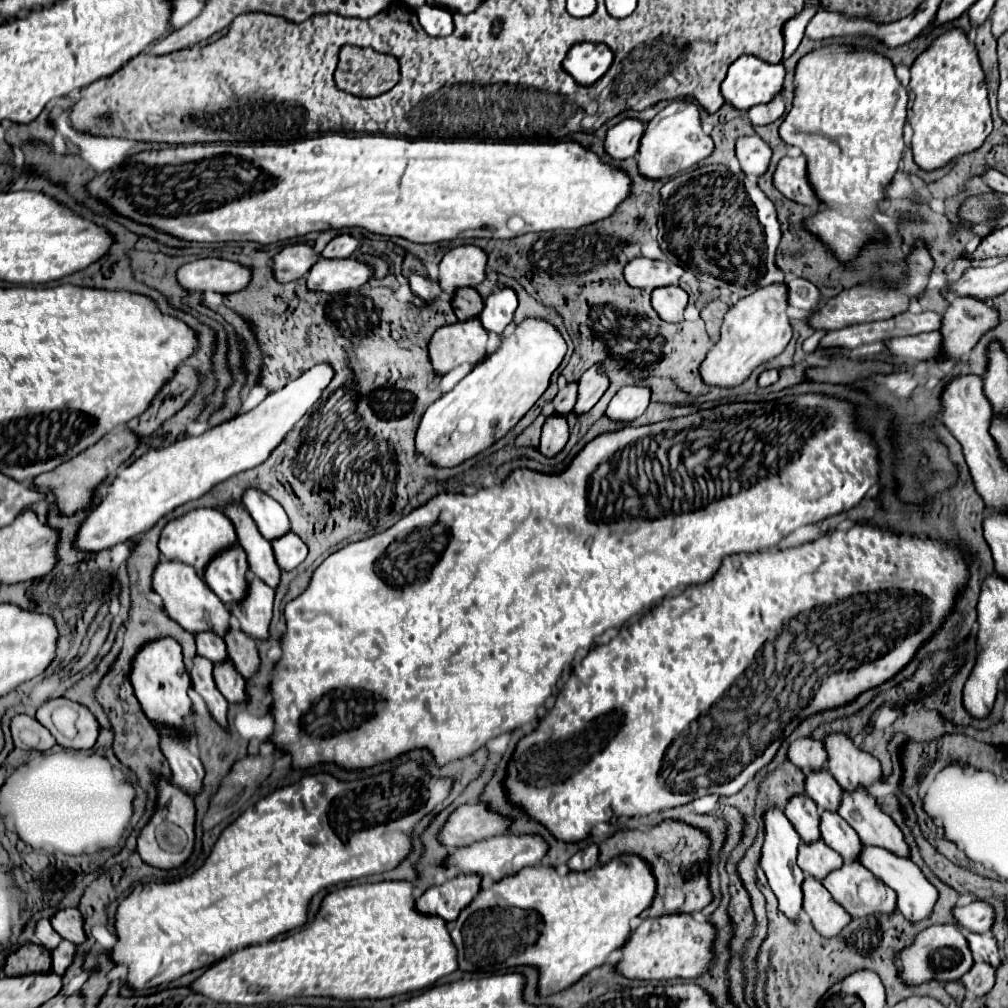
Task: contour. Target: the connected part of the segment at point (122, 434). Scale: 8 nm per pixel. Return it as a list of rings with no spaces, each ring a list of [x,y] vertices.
[[[117,426],[115,430],[111,430],[111,434],[105,434],[95,446],[89,446],[87,450],[83,450],[83,454],[77,454],[75,458],[71,458],[71,462],[63,462],[55,470],[47,474],[39,474],[39,478],[33,478],[33,484],[37,488],[51,490],[51,494],[55,496],[55,508],[59,510],[59,514],[71,516],[91,502],[93,488],[99,486],[113,470],[117,470],[117,466],[121,466],[133,454],[137,442],[139,438],[135,434],[131,434],[125,426]]]

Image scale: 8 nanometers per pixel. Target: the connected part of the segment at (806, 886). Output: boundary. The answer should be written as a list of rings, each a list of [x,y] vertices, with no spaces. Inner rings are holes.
[[[811,876],[803,880],[803,910],[811,918],[813,928],[823,936],[837,936],[851,920],[851,916],[831,898],[823,884]]]

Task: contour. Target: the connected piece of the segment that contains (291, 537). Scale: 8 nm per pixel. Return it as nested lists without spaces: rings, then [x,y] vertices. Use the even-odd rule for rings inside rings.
[[[291,530],[287,534],[283,534],[283,536],[279,536],[277,540],[273,540],[271,544],[273,544],[275,560],[277,560],[281,570],[297,568],[307,556],[305,542],[297,534],[293,534]]]

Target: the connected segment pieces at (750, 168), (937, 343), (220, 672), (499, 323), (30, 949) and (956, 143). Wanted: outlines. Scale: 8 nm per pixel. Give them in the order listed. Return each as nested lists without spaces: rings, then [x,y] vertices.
[[[743,136],[737,142],[737,158],[747,176],[761,176],[771,160],[771,148],[757,136]]]
[[[927,332],[927,334],[917,334],[917,336],[893,338],[885,344],[897,358],[911,358],[915,362],[939,364],[943,362],[941,342],[943,342],[943,336],[939,332]]]
[[[229,658],[215,664],[213,676],[215,676],[215,684],[217,684],[219,692],[227,698],[227,702],[235,704],[235,702],[247,700],[245,678],[235,670],[235,666],[233,666],[233,662]]]
[[[499,288],[493,296],[485,300],[485,310],[481,312],[481,322],[487,332],[495,332],[497,336],[511,324],[513,312],[517,308],[517,296],[511,288]]]
[[[27,942],[15,952],[7,956],[5,962],[5,974],[7,976],[19,976],[29,972],[49,972],[51,970],[51,952],[45,946]]]
[[[959,28],[941,34],[931,48],[915,60],[911,66],[909,92],[913,94],[913,116],[909,118],[915,130],[911,144],[913,160],[925,172],[939,170],[953,158],[981,148],[993,130],[987,84],[977,50]]]

